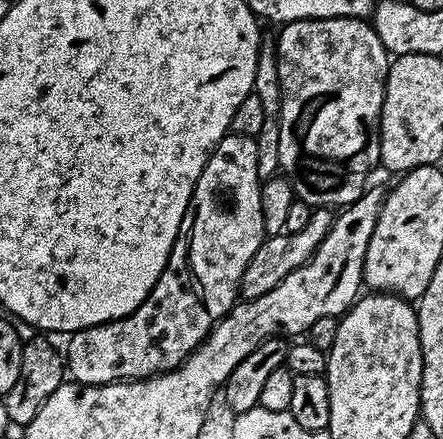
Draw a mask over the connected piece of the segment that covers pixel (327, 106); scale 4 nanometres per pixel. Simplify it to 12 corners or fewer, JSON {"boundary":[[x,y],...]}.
{"boundary":[[367,19],[275,37],[279,171],[329,210],[380,164],[390,54]]}

